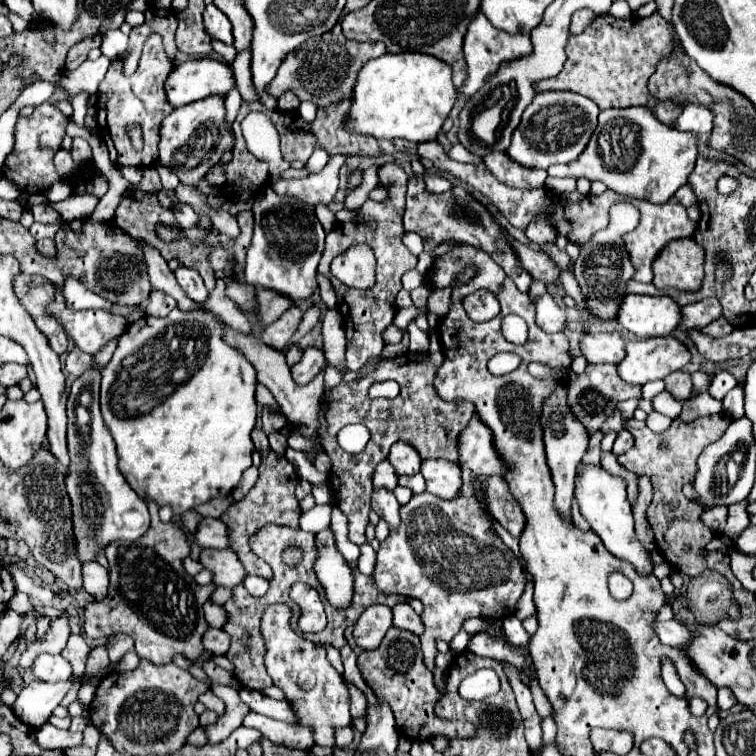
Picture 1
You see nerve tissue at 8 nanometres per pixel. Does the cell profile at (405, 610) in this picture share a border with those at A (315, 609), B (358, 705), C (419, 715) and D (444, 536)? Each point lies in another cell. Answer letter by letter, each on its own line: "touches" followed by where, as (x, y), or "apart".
A: apart
B: apart
C: touches (406, 630)
D: touches (423, 624)

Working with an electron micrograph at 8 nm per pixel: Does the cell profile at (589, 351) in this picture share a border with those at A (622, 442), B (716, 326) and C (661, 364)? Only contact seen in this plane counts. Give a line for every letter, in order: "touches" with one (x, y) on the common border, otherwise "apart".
A: apart
B: apart
C: touches (625, 353)

